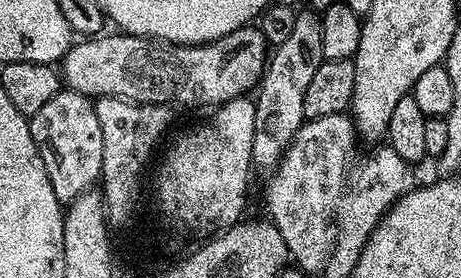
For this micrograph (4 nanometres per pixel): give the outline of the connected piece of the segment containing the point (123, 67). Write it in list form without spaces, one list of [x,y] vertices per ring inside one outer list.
[[[253,24],[243,25],[220,39],[209,41],[207,45],[174,45],[171,41],[155,41],[153,37],[137,37],[121,31],[114,31],[111,37],[106,36],[94,35],[71,44],[60,62],[60,76],[65,88],[75,89],[91,99],[115,97],[137,105],[187,105],[190,109],[197,105],[217,107],[226,101],[247,96],[262,80],[268,60],[266,37]]]

